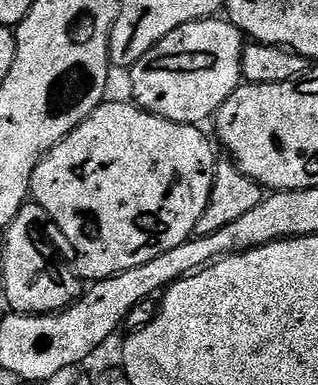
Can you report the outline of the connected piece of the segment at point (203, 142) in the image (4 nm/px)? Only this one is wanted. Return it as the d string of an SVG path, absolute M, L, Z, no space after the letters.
M105 100L104 104L99 105L66 140L57 143L40 160L32 176L32 188L30 190L35 204L44 209L45 214L50 218L51 224L53 221L60 228L61 235L72 244L72 249L76 252L74 268L77 274L88 283L95 283L107 277L113 277L115 273L130 271L134 267L142 267L142 263L150 263L150 259L158 259L158 255L166 255L166 251L174 251L174 247L178 247L183 241L189 240L195 234L198 219L202 219L202 215L210 203L210 191L214 187L214 175L216 174L218 160L218 154L212 150L207 135L202 131L203 128L174 123L164 117L156 117L153 113L146 112L135 103L123 105L120 101L112 100Z

